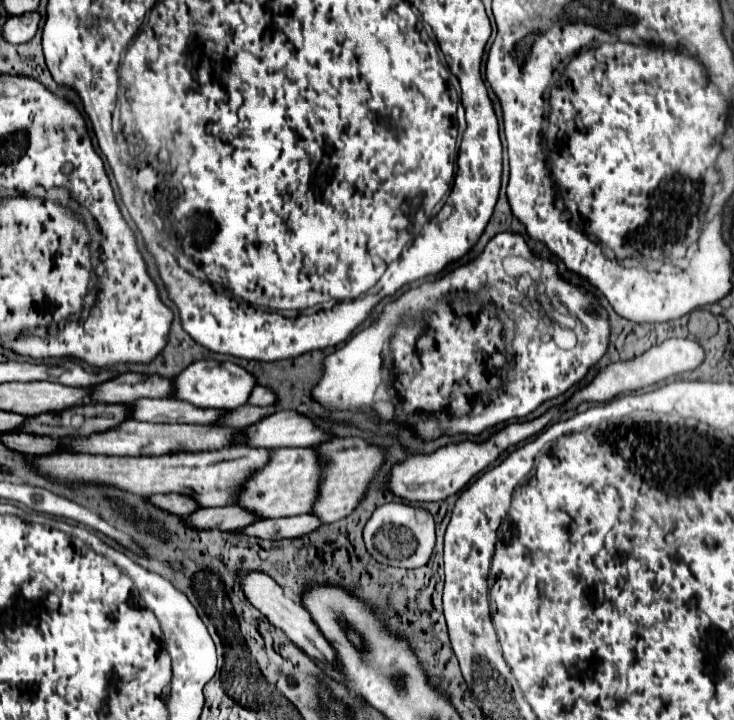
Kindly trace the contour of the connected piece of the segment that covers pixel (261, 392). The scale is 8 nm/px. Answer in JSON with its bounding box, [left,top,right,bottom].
[250,386,276,406]

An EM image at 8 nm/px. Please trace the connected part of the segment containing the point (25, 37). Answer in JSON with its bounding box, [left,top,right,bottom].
[4,12,40,44]

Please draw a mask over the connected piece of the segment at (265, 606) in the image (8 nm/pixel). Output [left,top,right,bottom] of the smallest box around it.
[240,570,336,664]

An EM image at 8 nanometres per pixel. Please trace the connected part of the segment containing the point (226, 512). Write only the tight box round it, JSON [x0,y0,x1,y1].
[186,504,262,530]

